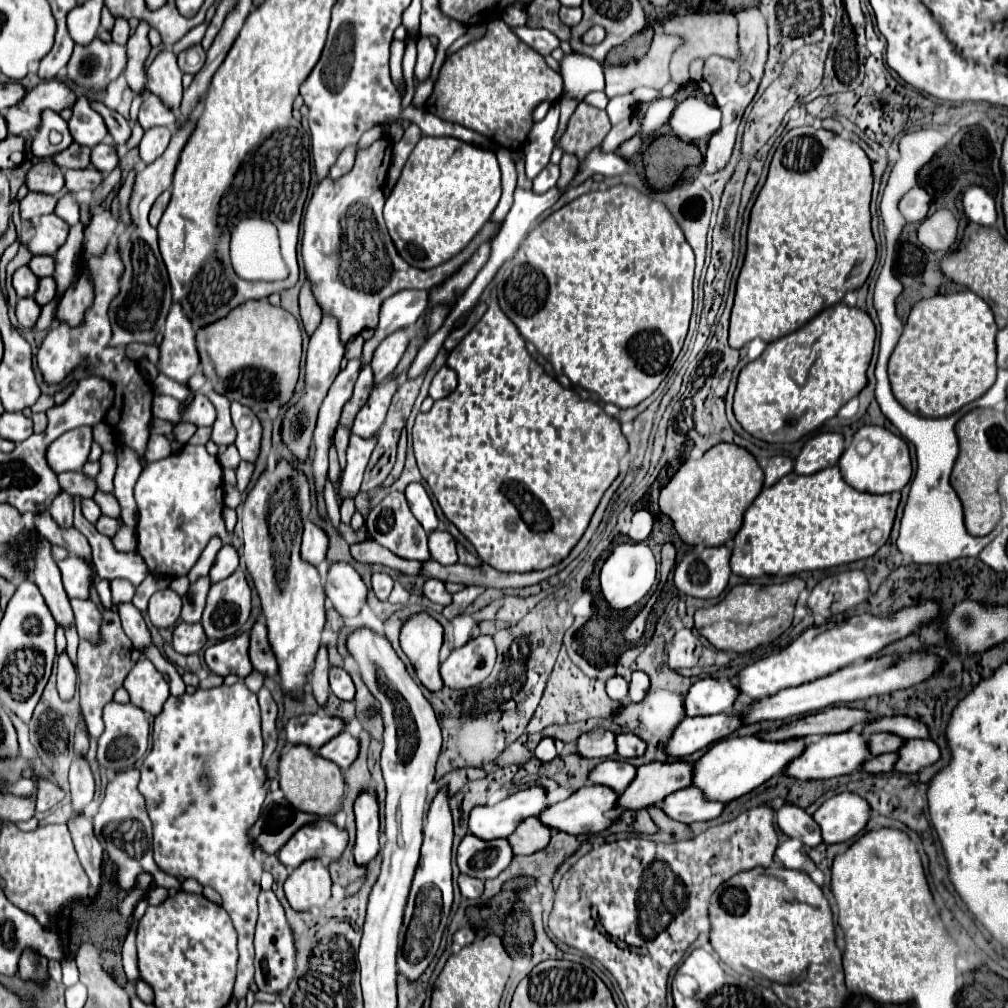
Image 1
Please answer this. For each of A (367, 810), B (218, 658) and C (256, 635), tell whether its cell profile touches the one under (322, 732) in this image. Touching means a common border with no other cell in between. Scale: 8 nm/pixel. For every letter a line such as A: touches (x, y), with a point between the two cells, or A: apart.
A: apart
B: apart
C: apart

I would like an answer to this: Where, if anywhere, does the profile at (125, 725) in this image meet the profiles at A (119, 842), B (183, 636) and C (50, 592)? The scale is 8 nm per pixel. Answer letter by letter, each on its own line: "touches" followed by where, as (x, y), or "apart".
A: touches (125, 769)
B: apart
C: apart

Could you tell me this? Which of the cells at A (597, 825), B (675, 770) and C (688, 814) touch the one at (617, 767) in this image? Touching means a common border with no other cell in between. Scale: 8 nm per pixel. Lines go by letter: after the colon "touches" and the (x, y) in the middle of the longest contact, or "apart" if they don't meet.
A: touches (605, 785)
B: touches (631, 782)
C: apart

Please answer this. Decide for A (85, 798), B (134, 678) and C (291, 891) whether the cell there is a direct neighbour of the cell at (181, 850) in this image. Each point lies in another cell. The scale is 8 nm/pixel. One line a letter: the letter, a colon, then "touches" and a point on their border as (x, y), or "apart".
A: apart
B: touches (163, 706)
C: apart

